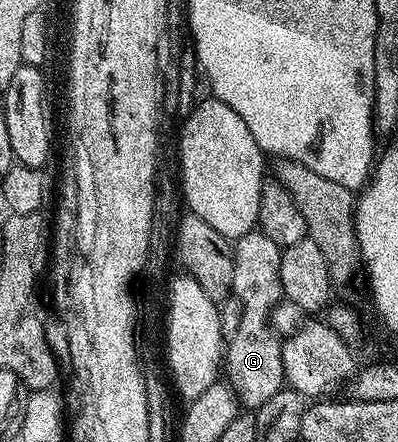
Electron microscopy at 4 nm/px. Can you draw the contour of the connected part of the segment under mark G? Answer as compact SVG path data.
M250 232L239 236L232 243L233 285L231 294L242 306L240 329L235 340L231 340L223 350L223 370L227 381L237 394L237 401L242 407L256 408L275 392L286 385L281 359L282 339L270 326L270 314L277 302L282 301L279 264L282 247L275 244L266 234Z

